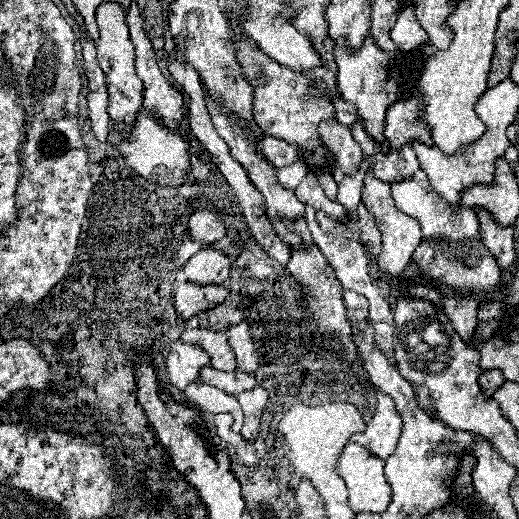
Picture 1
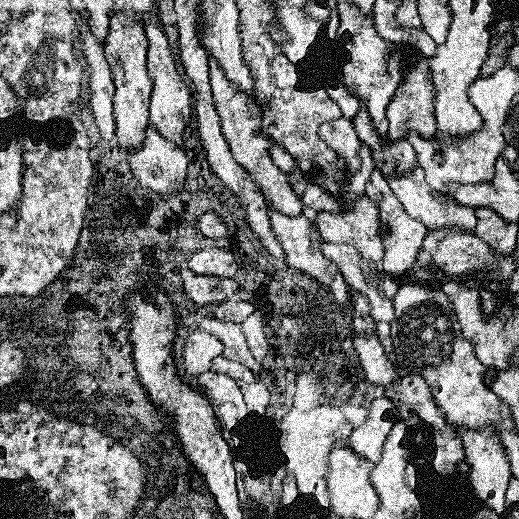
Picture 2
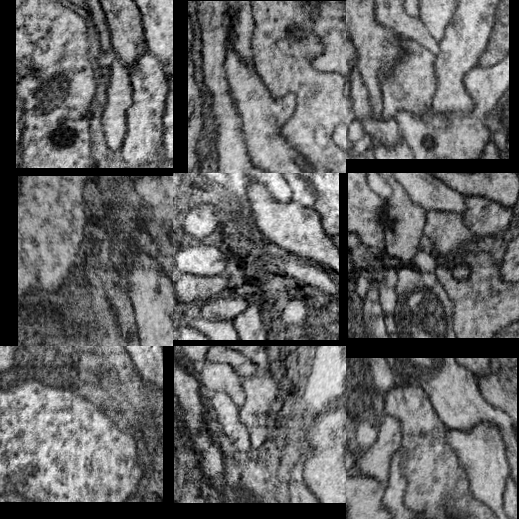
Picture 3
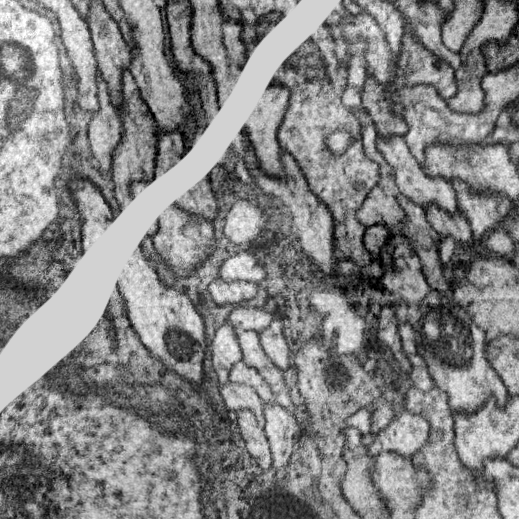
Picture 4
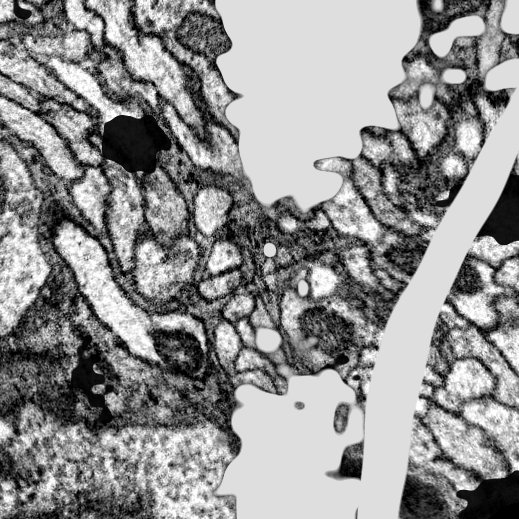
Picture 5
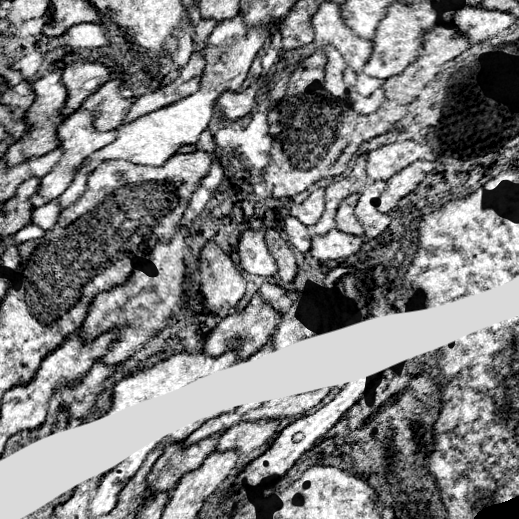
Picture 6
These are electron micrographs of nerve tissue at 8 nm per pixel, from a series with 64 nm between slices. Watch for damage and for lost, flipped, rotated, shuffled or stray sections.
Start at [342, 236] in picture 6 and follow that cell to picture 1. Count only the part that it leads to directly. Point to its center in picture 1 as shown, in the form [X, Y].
[184, 363]

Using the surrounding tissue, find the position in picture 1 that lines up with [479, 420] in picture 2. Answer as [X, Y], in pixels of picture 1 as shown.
[481, 420]

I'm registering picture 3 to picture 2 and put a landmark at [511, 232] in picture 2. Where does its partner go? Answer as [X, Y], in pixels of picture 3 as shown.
[504, 223]

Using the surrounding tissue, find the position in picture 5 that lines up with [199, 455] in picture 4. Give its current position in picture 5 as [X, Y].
[228, 446]

